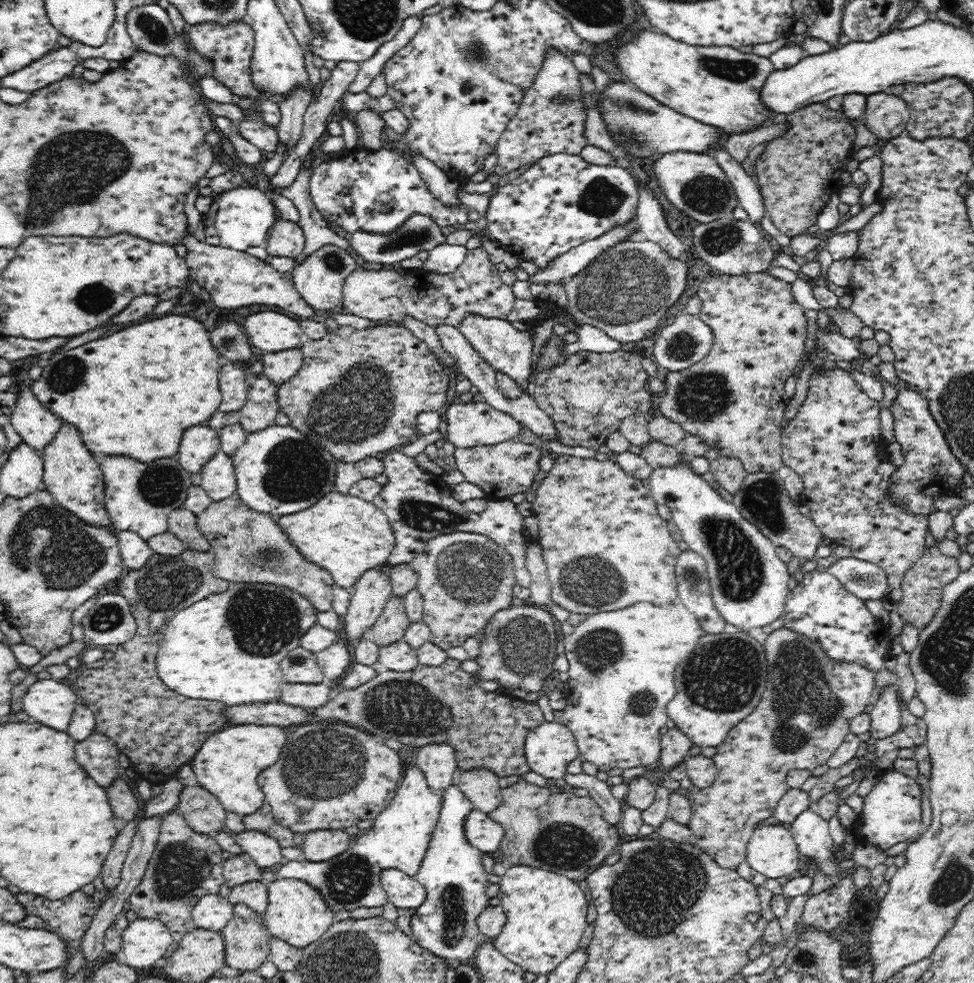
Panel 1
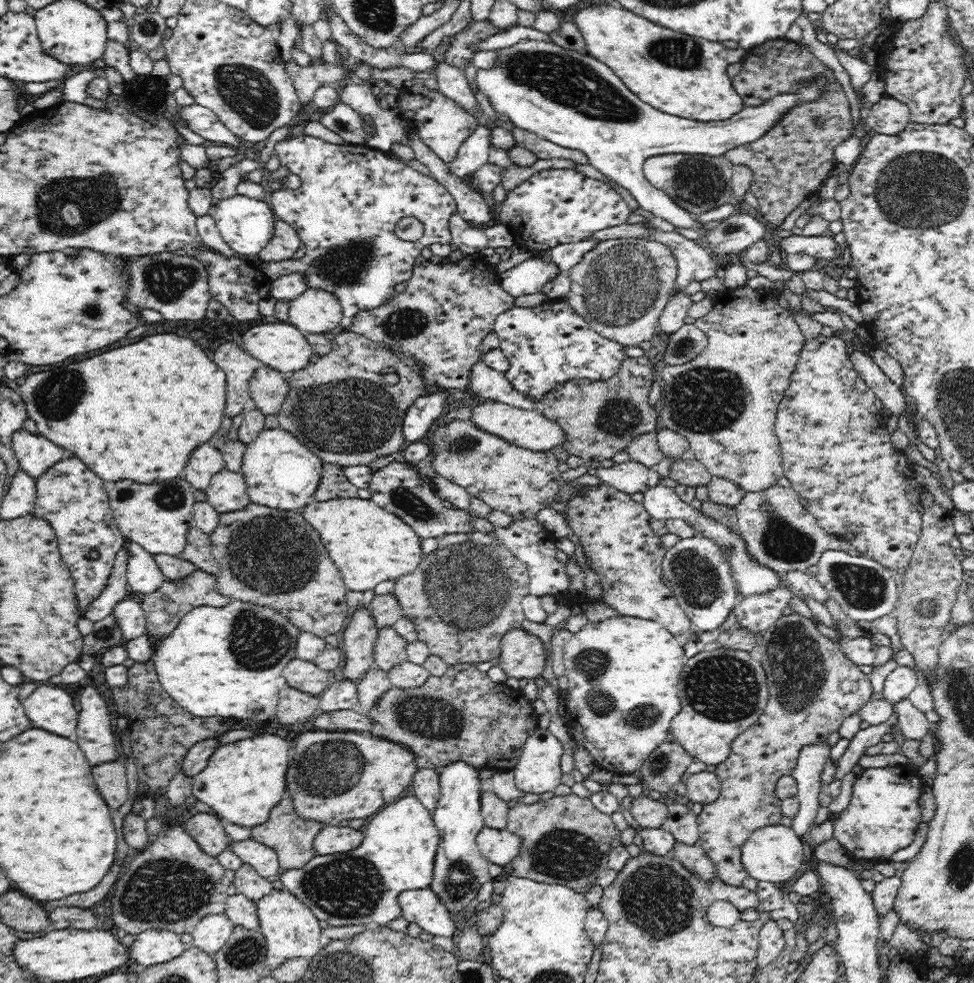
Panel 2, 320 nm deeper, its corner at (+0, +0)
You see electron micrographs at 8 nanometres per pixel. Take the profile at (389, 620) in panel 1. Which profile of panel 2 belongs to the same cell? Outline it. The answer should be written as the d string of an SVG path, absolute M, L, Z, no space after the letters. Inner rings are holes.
M381 628L375 642L373 659L375 667L388 672L393 666L407 660L406 645L409 642L394 630Z

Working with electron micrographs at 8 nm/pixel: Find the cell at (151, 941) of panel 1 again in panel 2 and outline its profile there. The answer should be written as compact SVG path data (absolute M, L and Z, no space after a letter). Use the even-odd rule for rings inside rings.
M152 929L135 936L134 944L129 949L129 957L138 964L149 967L175 960L184 954L187 948L179 934L169 930Z

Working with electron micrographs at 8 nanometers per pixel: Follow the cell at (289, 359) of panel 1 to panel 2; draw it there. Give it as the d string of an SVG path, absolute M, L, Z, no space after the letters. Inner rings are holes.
M266 365L257 367L248 384L251 405L260 410L264 417L280 413L288 391L287 376Z

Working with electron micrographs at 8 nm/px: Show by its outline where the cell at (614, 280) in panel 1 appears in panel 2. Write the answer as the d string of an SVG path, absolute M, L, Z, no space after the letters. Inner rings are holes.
M641 236L597 241L580 262L569 268L567 303L583 316L592 330L625 347L637 346L655 335L659 316L677 279L672 248Z

